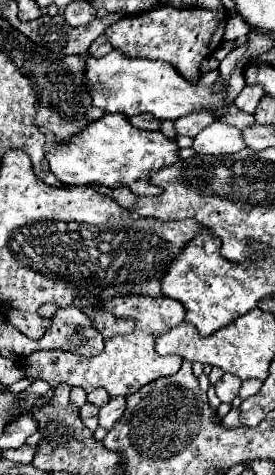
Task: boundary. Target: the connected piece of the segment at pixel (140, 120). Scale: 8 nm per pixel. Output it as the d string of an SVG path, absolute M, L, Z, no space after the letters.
M149 113L129 117L129 121L132 125L146 129L146 131L160 131L160 121Z

